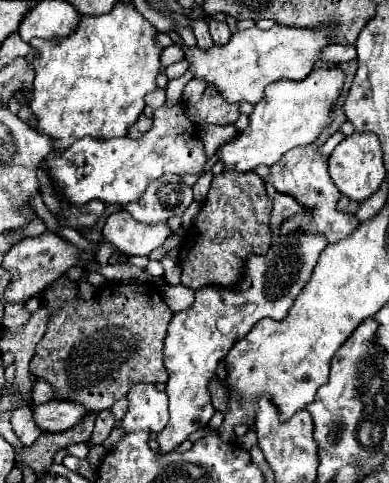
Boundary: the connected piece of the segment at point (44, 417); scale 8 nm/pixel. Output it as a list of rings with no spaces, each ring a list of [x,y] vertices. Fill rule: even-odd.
[[[50,400],[46,404],[32,406],[32,418],[42,432],[68,430],[74,426],[74,422],[80,422],[80,418],[84,418],[84,412],[88,412],[84,406],[60,400]]]

